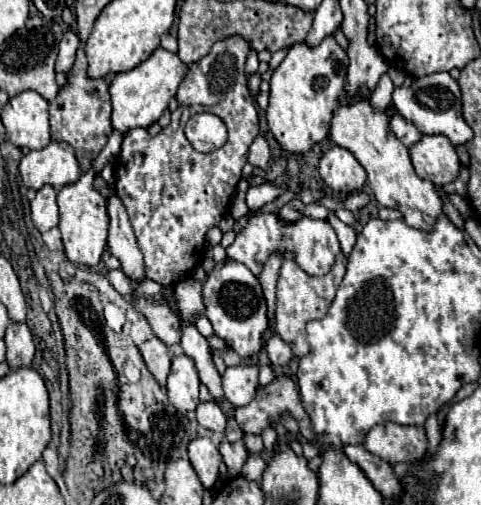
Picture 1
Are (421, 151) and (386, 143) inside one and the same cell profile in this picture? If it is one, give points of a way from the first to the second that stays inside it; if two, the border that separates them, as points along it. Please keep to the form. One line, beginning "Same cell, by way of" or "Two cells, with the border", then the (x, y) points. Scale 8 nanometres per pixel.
Two cells, with the border (409, 148), (410, 158), (413, 167), (415, 168), (416, 174), (421, 179), (432, 181), (433, 183), (435, 183), (436, 186)

